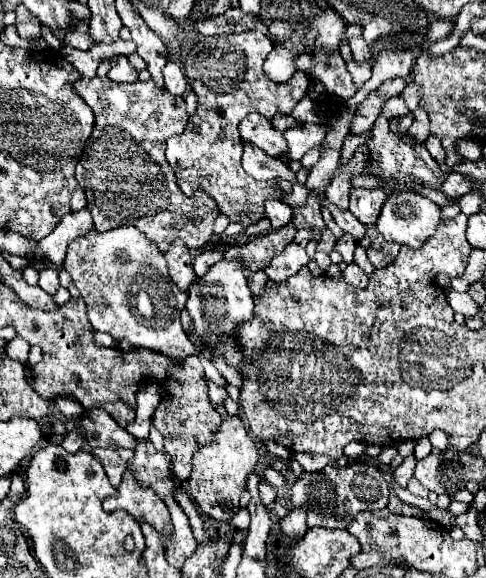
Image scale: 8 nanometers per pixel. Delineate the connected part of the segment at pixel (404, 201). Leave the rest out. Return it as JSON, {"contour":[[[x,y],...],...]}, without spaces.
{"contour":[[[405,191],[405,193],[389,193],[387,195],[387,201],[381,207],[381,215],[379,215],[375,227],[385,237],[385,241],[417,249],[417,247],[421,247],[421,243],[425,239],[429,239],[429,235],[435,233],[437,223],[441,223],[439,205],[435,205],[433,201],[421,197],[413,191]]]}

